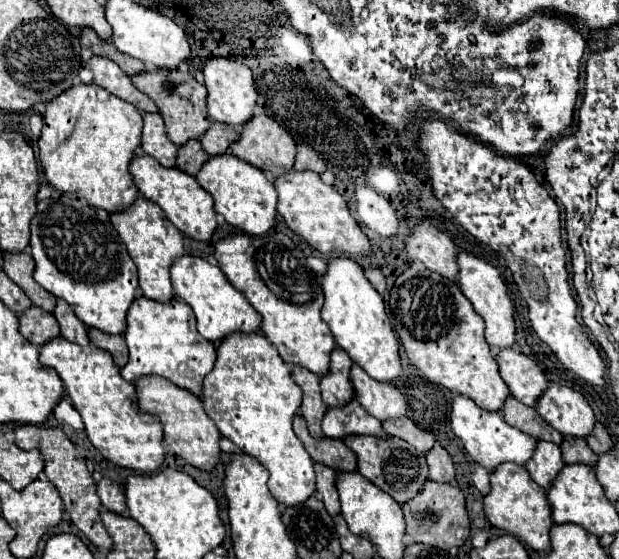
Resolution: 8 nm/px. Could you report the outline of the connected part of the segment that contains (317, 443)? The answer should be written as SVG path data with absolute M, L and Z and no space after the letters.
M301 415L293 419L293 429L297 437L303 441L307 453L311 455L313 461L321 461L329 465L331 469L341 469L341 471L355 471L357 469L357 457L355 453L341 441L341 439L313 439L307 431L307 423Z

